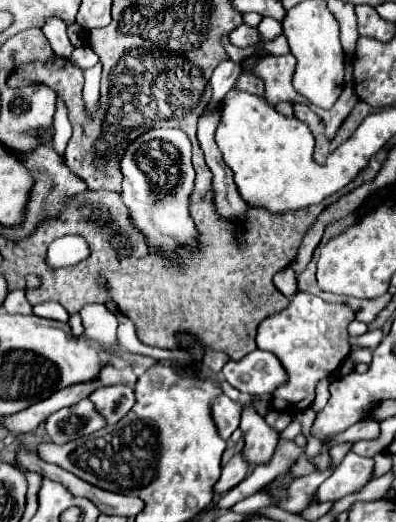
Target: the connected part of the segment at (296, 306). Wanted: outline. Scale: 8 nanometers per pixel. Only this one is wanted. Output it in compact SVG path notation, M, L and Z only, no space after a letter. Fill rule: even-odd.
M298 291L290 299L290 305L284 311L266 317L258 325L256 345L264 351L272 351L280 359L288 375L286 383L282 387L276 387L270 393L270 401L276 403L274 405L276 411L294 415L312 405L316 397L316 391L314 391L316 383L322 377L330 375L336 367L340 367L342 361L350 353L350 341L348 341L346 327L350 325L352 319L354 319L352 309L344 305L332 305L312 293Z

